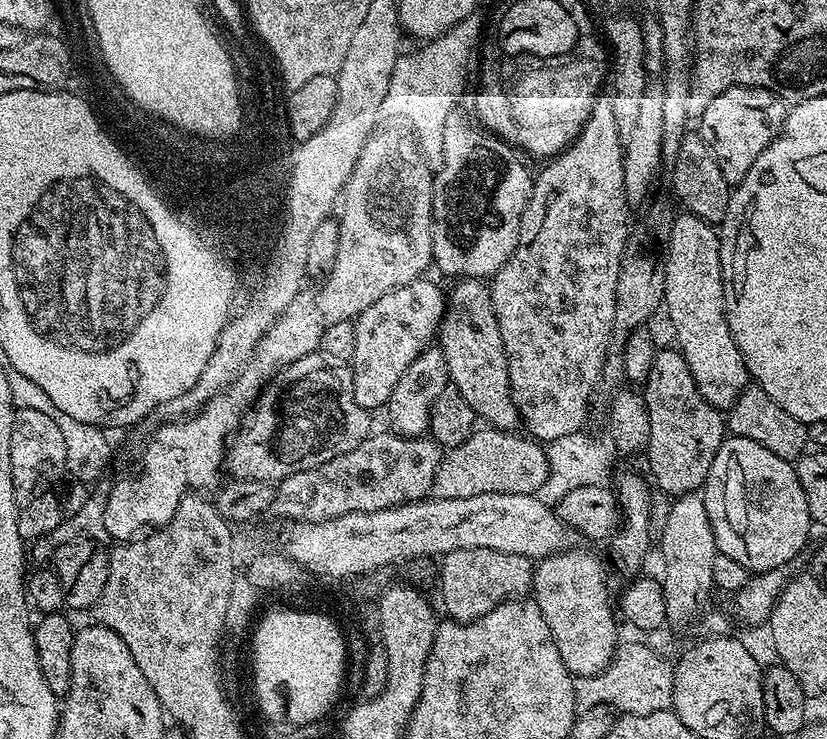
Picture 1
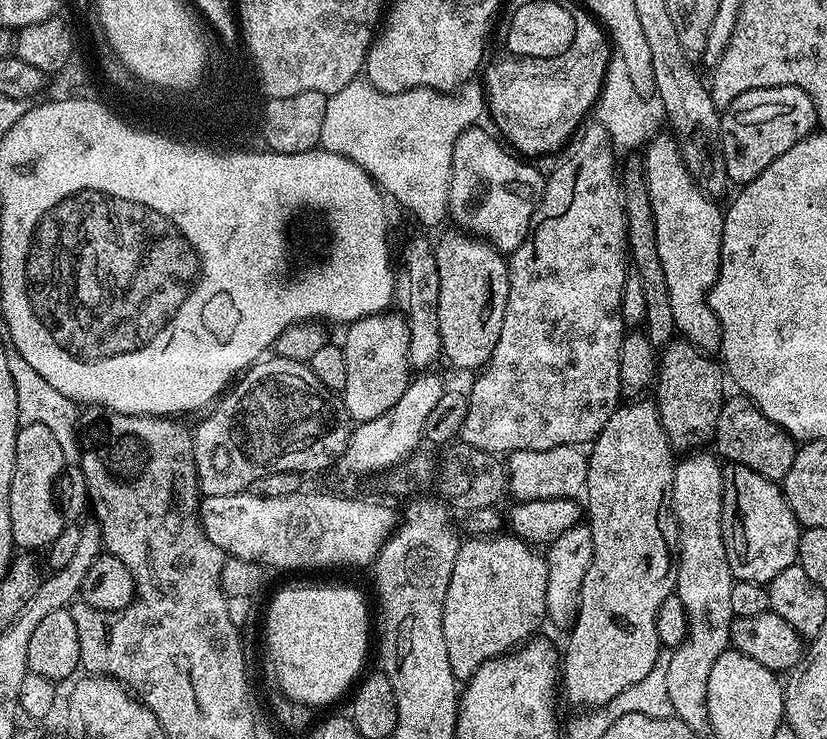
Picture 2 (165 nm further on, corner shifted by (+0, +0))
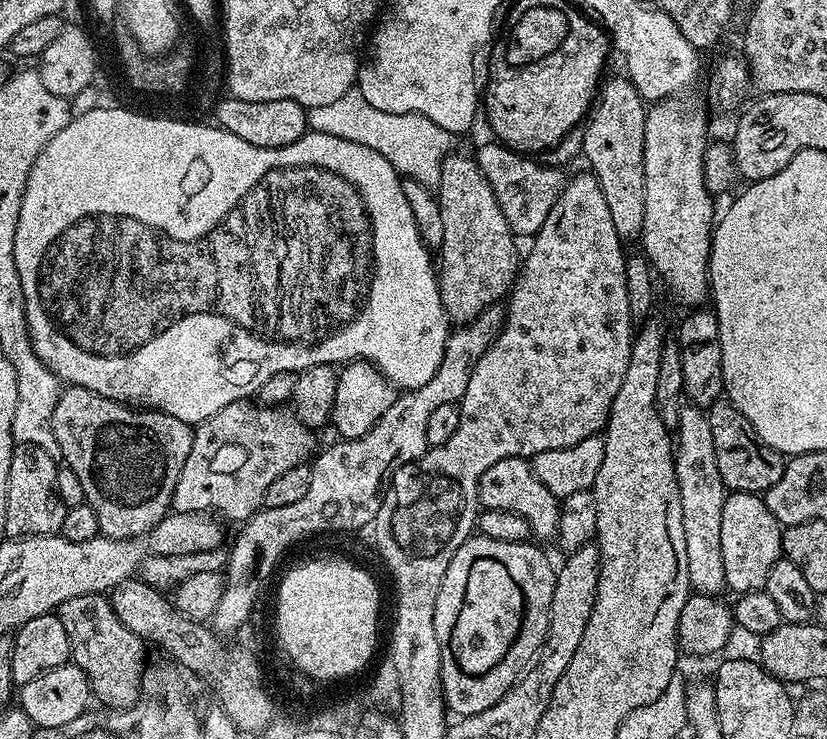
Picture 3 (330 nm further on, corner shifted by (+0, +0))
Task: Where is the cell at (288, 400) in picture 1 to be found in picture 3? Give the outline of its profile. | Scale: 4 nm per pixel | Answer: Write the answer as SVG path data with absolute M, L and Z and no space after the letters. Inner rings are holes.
M248 400L234 402L195 429L186 466L178 474L172 495L175 511L212 513L225 521L246 521L260 511L266 489L274 479L313 455L312 447L316 444L313 429L307 428L295 411L284 406L251 408L250 405Z

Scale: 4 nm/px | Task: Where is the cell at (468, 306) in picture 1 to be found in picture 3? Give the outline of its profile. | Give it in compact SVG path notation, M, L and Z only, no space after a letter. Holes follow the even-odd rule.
M449 154L445 158L440 175L438 199L442 210L442 242L438 245L438 279L442 306L449 321L459 326L470 323L478 318L478 314L482 314L482 310L492 304L500 304L509 295L512 285L518 279L522 256L516 253L517 237L506 222L506 214L502 214L502 206L498 206L498 198L494 198L494 190L484 177L484 171L471 155L456 155Z

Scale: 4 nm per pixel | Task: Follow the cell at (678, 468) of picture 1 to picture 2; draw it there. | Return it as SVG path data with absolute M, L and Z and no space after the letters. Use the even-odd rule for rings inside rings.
M673 338L668 341L667 344L663 345L662 351L658 356L658 367L656 370L656 378L654 381L654 393L656 392L656 396L654 395L654 403L656 405L656 409L658 410L658 414L660 415L660 421L662 422L662 430L666 430L666 434L668 435L668 440L675 446L677 449L680 448L688 448L684 450L700 450L703 444L711 445L716 438L716 427L718 426L718 414L722 410L722 406L724 405L726 399L726 391L724 392L724 380L726 384L726 376L722 371L721 365L719 363L716 364L711 355L705 354L700 351L700 349L695 348L689 340L685 340L683 338Z

